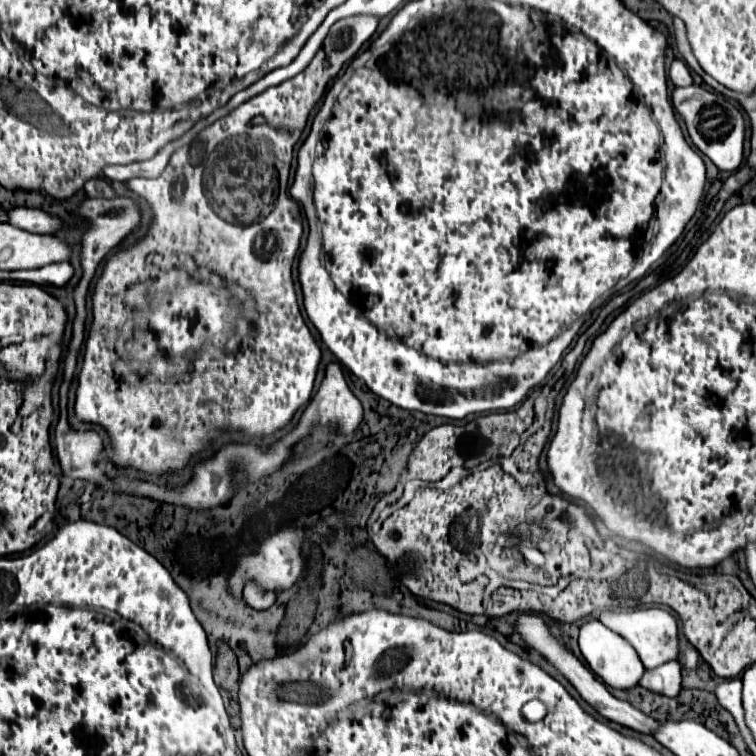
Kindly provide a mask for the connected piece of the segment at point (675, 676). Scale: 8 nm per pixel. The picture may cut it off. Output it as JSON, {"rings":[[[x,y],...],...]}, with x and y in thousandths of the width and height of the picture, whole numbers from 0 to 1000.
{"rings":[[[885,874],[864,888],[853,888],[853,893],[848,898],[848,909],[858,911],[864,917],[872,917],[872,919],[896,922],[898,914],[903,911],[898,874]]]}

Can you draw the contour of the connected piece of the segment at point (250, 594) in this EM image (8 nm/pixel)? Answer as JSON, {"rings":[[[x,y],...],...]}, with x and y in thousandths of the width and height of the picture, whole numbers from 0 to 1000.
{"rings":[[[327,774],[324,782],[321,782],[321,787],[324,787],[327,800],[332,800],[335,806],[356,806],[366,795],[366,787],[364,784],[343,782],[340,774]]]}

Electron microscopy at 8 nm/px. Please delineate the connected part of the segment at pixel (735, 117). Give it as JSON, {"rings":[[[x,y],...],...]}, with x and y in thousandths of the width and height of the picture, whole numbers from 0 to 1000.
{"rings":[[[925,112],[896,115],[890,120],[890,142],[901,149],[909,163],[911,181],[917,192],[933,202],[951,226],[972,226],[983,213],[983,187],[985,187],[985,160],[980,147],[954,123],[935,120]]]}

